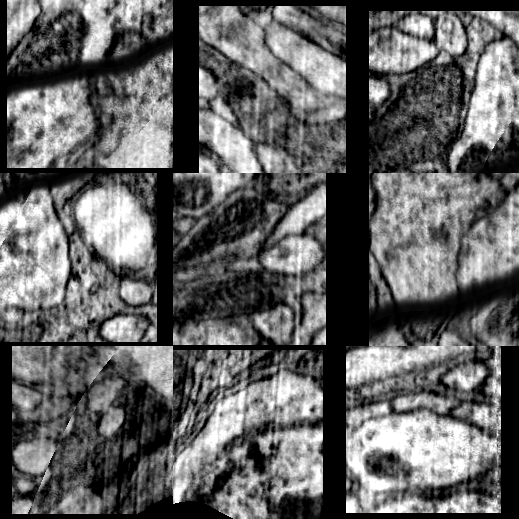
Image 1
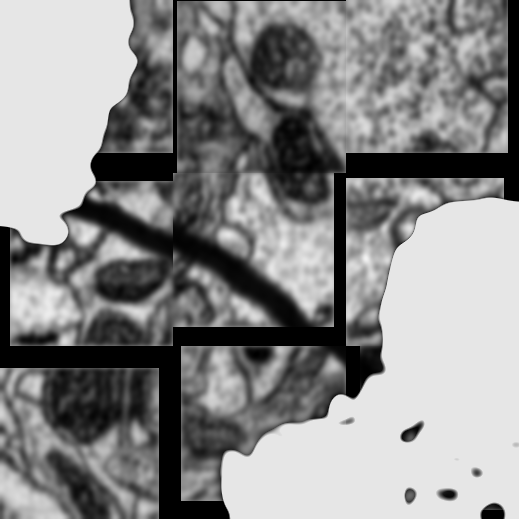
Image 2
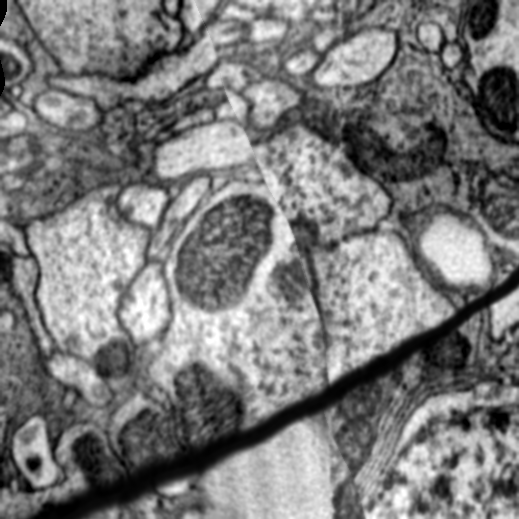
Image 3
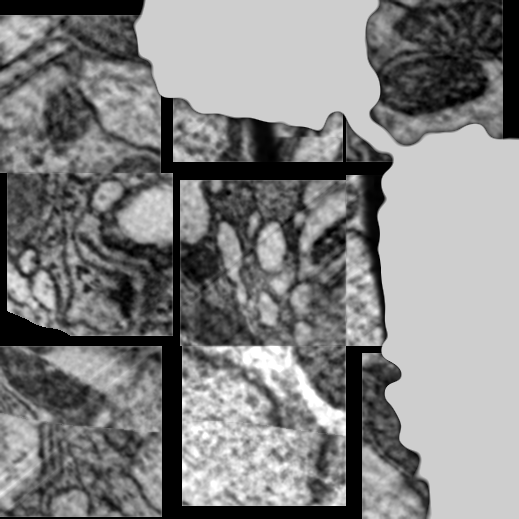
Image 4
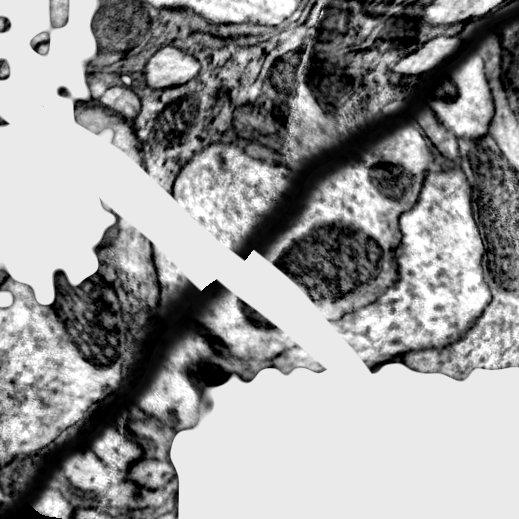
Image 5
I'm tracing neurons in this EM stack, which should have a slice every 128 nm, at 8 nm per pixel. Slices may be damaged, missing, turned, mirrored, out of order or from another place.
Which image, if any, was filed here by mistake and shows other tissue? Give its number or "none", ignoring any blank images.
2

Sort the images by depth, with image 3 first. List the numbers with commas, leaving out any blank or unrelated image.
3, 1, 4, 5

